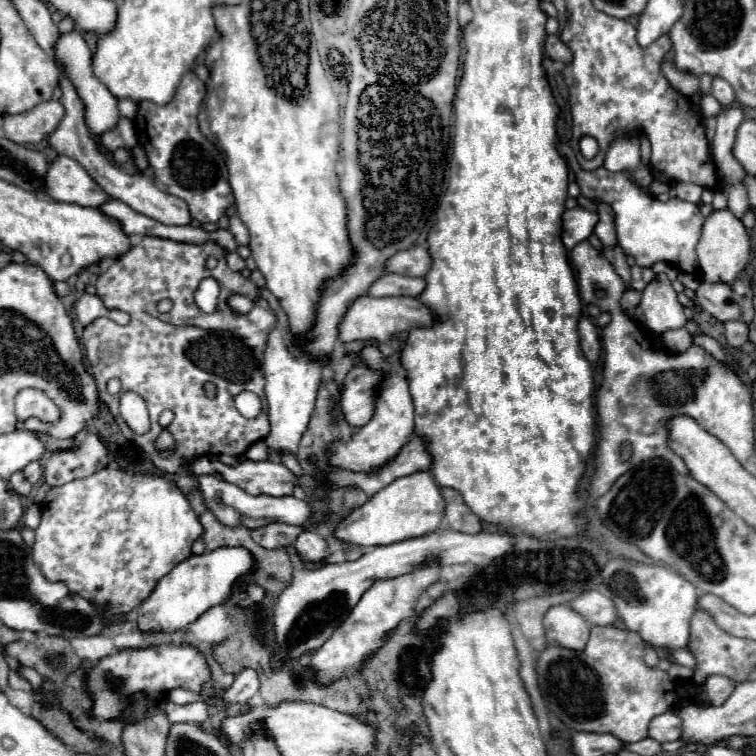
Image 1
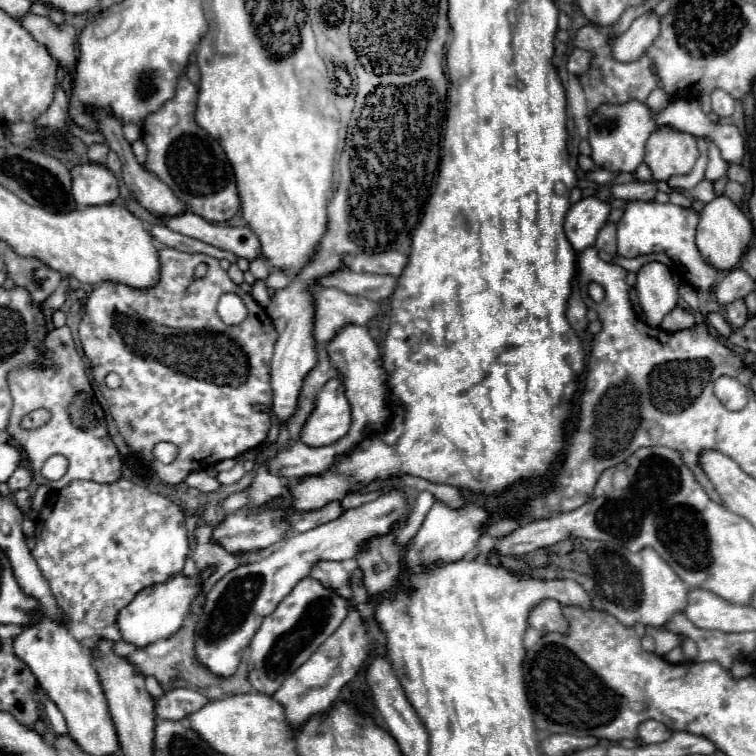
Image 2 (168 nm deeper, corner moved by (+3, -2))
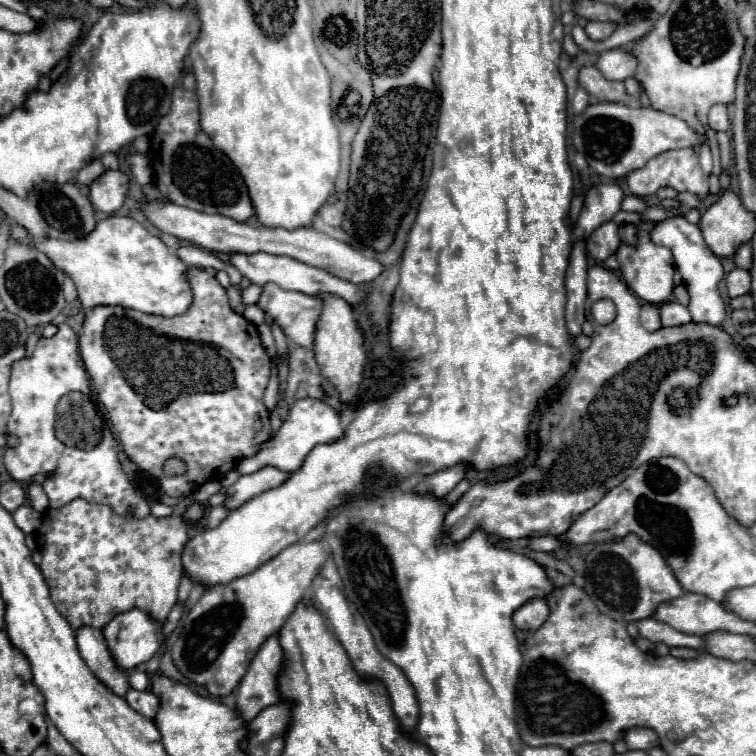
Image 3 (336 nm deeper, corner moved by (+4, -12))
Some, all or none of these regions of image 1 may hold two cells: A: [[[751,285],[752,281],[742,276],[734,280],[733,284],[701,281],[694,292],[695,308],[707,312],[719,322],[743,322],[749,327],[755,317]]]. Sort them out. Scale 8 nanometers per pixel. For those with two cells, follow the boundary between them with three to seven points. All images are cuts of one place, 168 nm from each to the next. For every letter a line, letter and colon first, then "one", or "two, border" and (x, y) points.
A: one

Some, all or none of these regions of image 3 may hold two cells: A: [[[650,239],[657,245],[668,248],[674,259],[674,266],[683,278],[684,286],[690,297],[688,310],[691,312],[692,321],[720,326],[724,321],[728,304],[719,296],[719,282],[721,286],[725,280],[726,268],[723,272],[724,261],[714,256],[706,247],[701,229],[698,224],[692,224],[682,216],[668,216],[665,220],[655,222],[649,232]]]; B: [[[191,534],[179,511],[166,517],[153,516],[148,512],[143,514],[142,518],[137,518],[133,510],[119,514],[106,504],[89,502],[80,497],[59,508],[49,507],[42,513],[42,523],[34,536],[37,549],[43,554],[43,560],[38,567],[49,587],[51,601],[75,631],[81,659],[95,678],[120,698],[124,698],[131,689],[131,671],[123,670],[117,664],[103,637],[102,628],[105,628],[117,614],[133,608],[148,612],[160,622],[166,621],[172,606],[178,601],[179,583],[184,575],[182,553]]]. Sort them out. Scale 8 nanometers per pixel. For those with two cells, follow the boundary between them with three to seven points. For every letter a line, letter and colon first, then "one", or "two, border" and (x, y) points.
A: one
B: two, border (101, 630), (91, 625), (82, 625), (75, 631)

